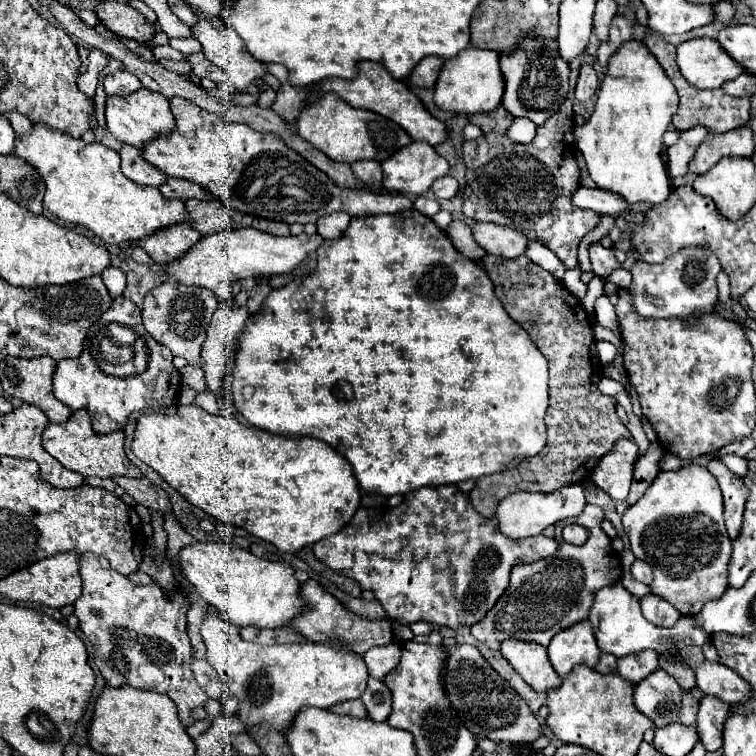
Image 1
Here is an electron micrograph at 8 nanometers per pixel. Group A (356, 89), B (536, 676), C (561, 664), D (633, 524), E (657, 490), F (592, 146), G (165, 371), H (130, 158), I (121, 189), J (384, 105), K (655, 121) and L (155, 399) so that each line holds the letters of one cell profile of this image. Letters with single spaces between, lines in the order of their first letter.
A J
B
C
D E
F K
G L
H
I

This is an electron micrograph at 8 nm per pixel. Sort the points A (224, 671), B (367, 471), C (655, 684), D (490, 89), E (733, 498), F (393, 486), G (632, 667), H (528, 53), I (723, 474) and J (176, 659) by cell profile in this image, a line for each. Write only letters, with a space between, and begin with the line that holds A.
A
B F
C
D
E I
G
H
J

